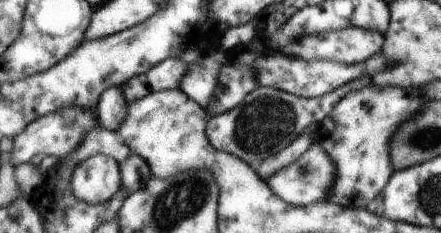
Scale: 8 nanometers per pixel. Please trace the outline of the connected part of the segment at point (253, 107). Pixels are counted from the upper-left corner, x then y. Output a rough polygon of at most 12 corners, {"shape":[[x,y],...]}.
{"shape":[[362,75],[310,98],[257,86],[207,139],[257,169],[319,125]]}

